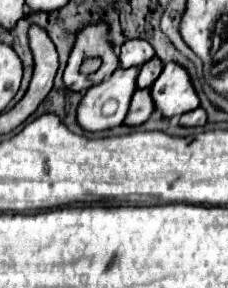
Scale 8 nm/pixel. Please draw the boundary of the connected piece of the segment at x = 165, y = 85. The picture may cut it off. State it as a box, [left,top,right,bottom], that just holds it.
[150,63,200,119]

